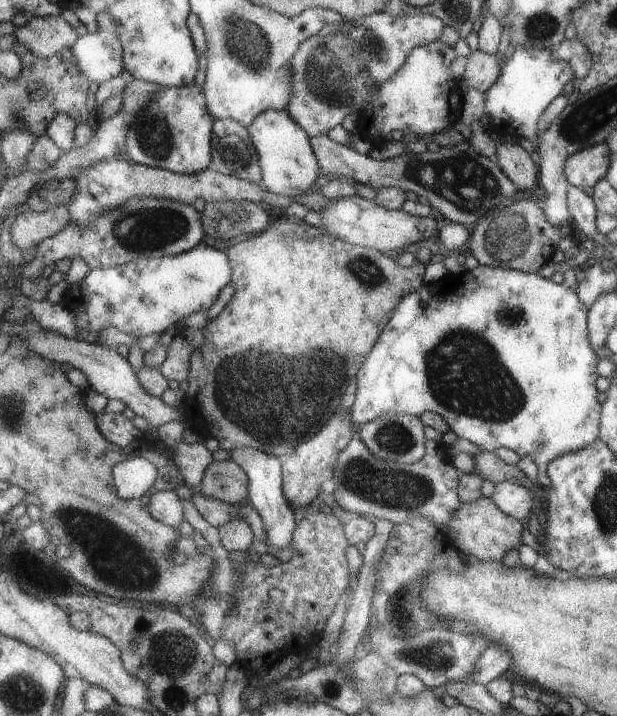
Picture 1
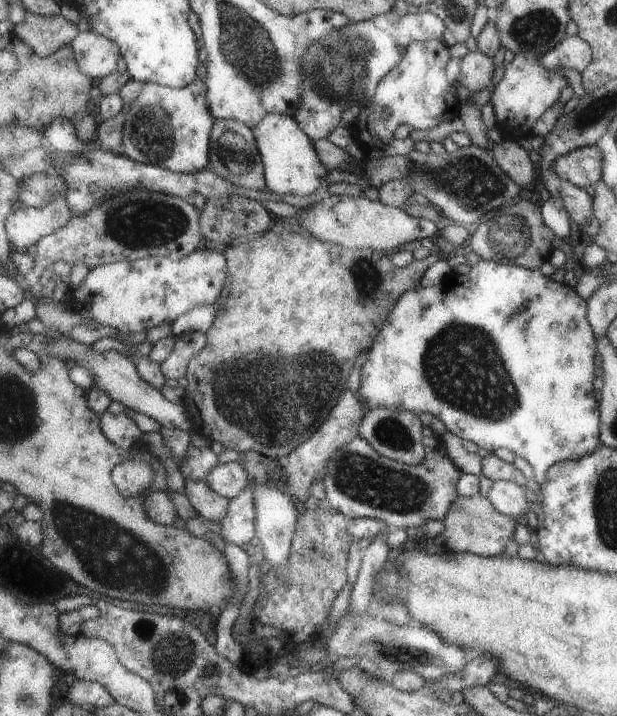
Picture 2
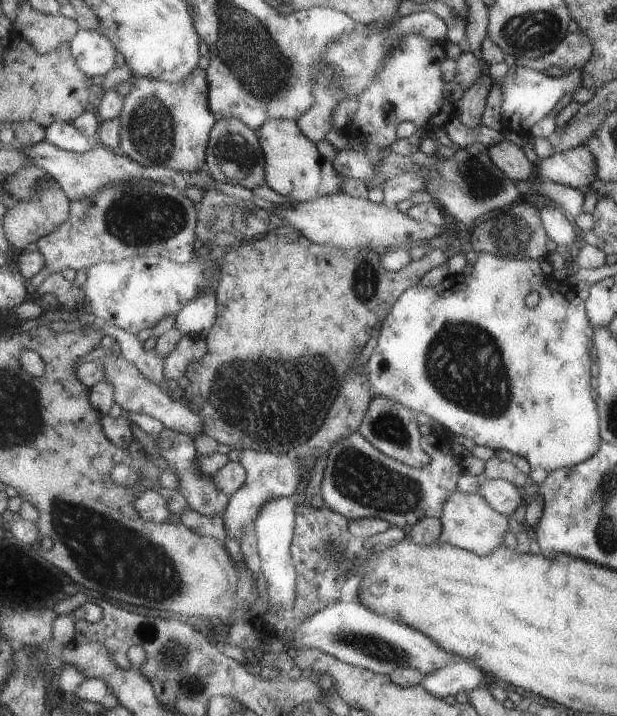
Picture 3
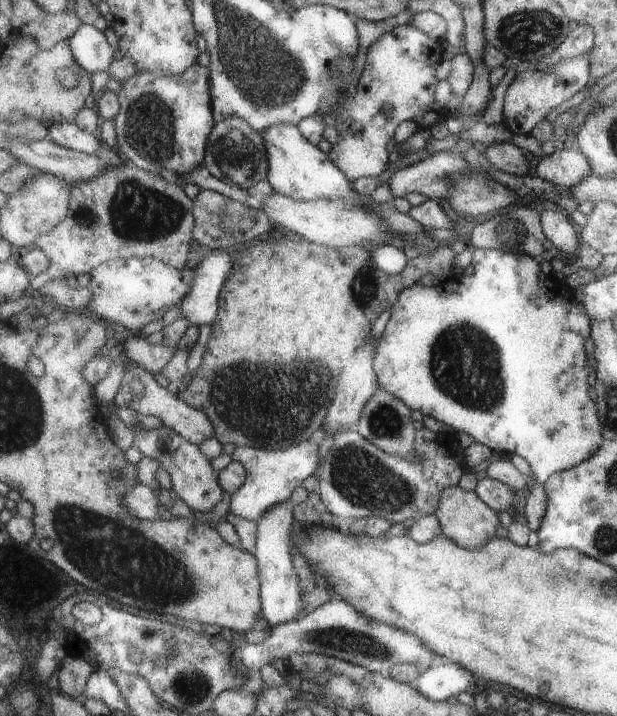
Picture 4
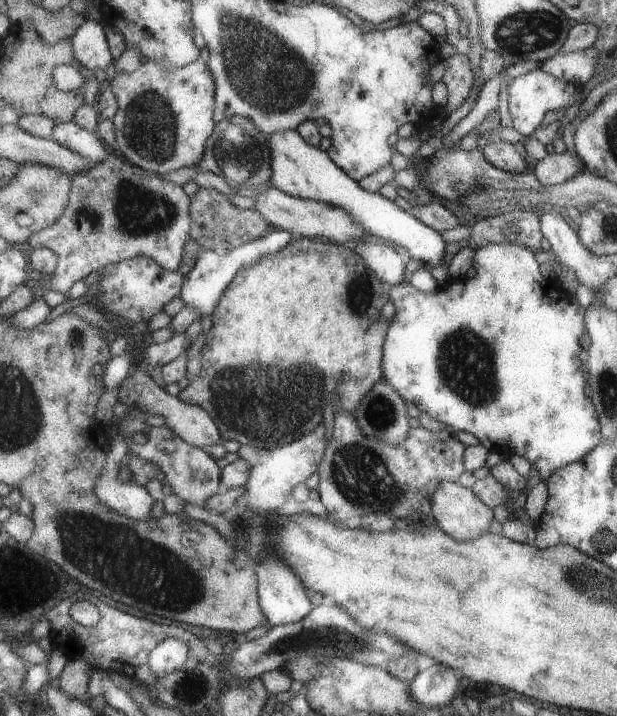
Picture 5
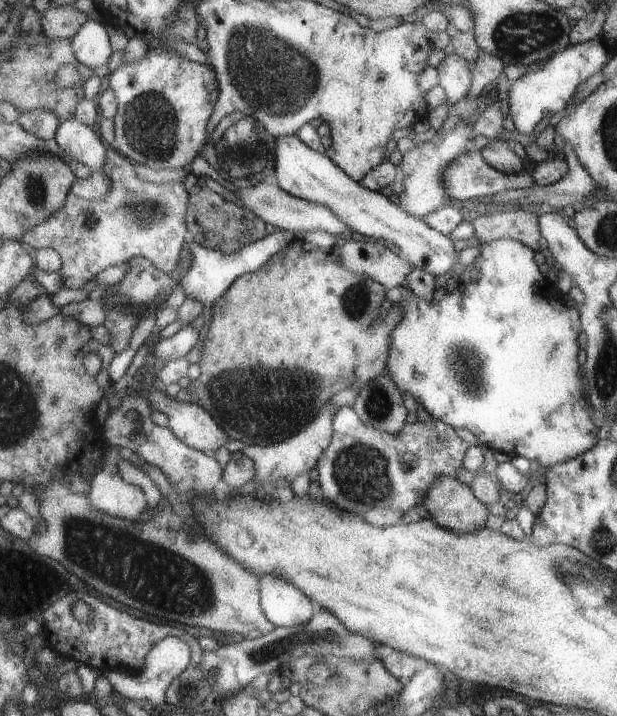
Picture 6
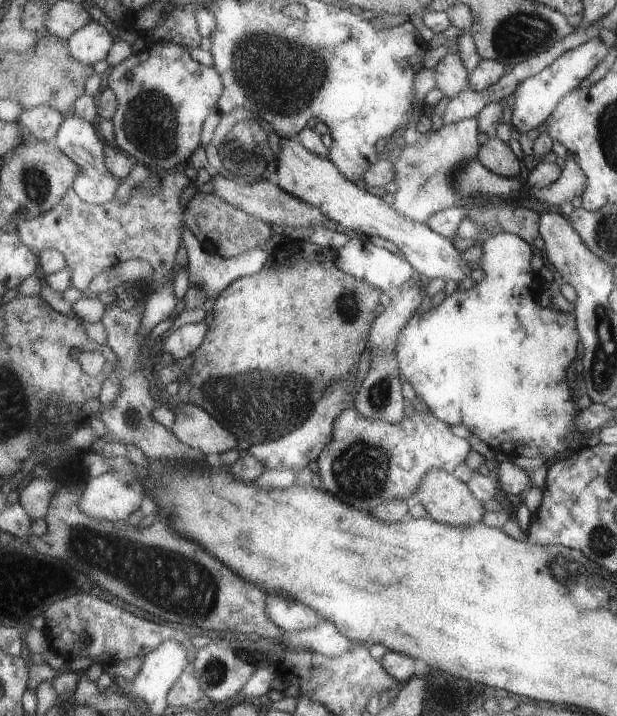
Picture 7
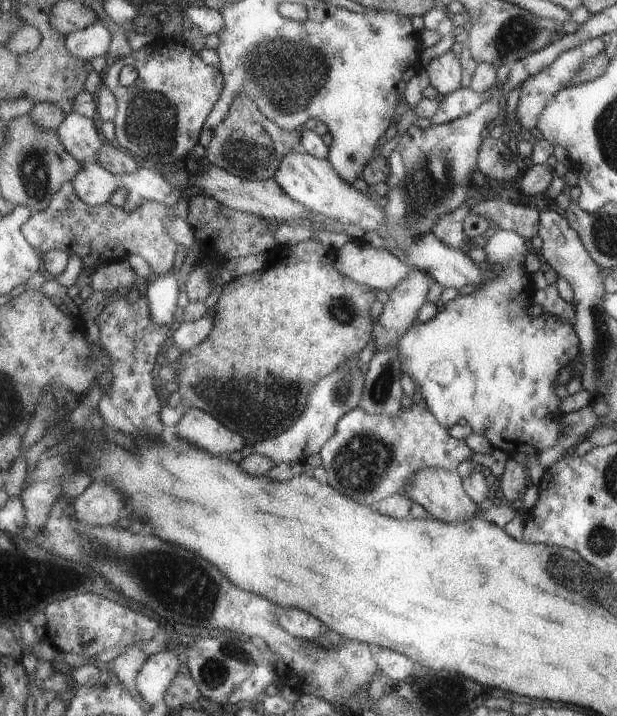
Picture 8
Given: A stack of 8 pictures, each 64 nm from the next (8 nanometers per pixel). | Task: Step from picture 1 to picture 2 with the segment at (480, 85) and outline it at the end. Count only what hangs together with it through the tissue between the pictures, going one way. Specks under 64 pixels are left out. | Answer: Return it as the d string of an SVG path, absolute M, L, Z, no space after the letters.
M469 52L461 60L461 78L459 82L469 90L469 92L481 92L491 88L499 80L501 72L497 70L497 64L493 62L491 56L483 52Z

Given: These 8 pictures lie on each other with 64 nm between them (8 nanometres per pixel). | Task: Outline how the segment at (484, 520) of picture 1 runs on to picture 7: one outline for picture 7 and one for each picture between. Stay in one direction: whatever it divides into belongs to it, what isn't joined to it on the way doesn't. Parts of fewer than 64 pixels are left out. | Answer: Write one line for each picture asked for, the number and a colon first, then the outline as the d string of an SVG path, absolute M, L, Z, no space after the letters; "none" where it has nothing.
2: M479 494L475 498L459 496L457 502L453 504L449 516L443 522L447 528L439 538L433 540L435 544L447 546L449 550L459 552L459 554L477 554L483 558L495 558L495 556L501 556L505 552L505 546L507 546L507 542L513 540L515 528L521 520L499 512L489 498Z
3: M453 492L449 500L445 502L445 512L441 516L443 522L443 534L437 540L437 546L441 544L453 544L461 550L475 552L477 556L489 556L497 552L503 546L505 534L509 530L509 516L495 510L489 500L485 500L481 494L463 494Z
4: M461 486L445 490L437 516L443 526L443 536L455 540L459 546L469 550L481 550L483 546L487 546L493 538L497 538L497 526L501 526L499 512L491 508L485 500L481 500L477 492L467 492Z
5: M445 480L437 492L433 492L433 518L437 522L437 528L443 532L457 536L459 540L473 540L479 536L485 536L491 530L491 524L495 522L493 508L485 504L473 488L465 488L459 482Z
6: M437 476L437 484L425 496L425 510L439 526L465 532L477 532L489 524L489 508L477 500L473 488L453 476Z
7: M435 470L429 472L429 476L425 476L425 480L421 482L421 488L417 492L417 496L413 498L413 502L423 504L427 514L443 524L451 524L451 526L475 526L475 524L483 524L485 520L485 506L481 500L477 500L477 496L471 492L469 484L463 482L461 478L449 474L447 470Z

